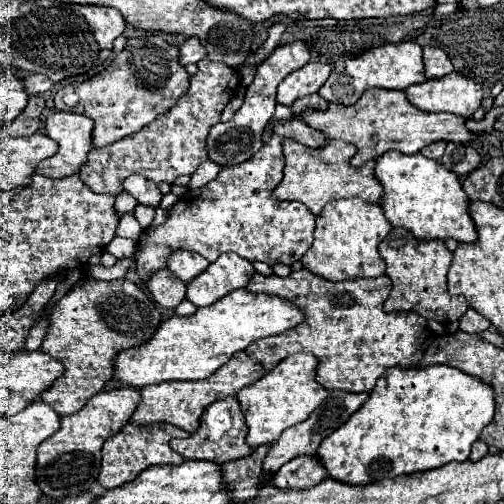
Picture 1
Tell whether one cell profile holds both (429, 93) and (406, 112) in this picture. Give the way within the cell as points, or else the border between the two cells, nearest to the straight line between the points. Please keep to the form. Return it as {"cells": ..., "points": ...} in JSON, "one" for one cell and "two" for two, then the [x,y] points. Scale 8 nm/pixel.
{"cells":"two","points":[[405,91],[409,102],[419,108],[419,110],[432,113],[458,114],[468,119]]}

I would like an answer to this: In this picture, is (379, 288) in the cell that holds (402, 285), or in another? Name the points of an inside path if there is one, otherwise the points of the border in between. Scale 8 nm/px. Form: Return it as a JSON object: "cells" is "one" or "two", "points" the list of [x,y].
{"cells":"two","points":[[385,275],[391,279],[392,290],[389,298],[384,303],[383,310],[387,312],[418,312],[428,321]]}

